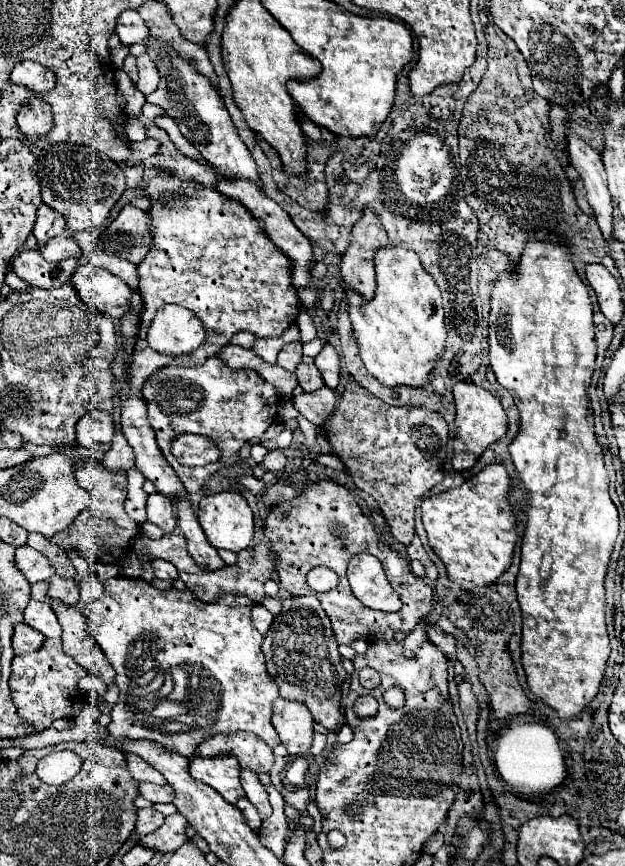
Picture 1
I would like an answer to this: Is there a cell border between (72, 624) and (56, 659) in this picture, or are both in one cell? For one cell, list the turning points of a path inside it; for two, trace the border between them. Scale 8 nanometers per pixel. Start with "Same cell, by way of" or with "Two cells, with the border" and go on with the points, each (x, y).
Two cells, with the border (61, 638), (63, 651), (67, 655), (69, 655), (69, 657), (72, 657), (81, 667), (83, 667), (83, 669), (86, 671), (86, 674)

